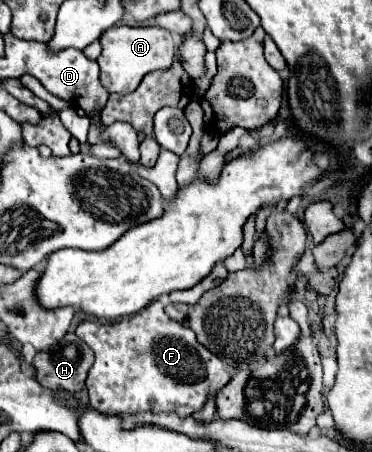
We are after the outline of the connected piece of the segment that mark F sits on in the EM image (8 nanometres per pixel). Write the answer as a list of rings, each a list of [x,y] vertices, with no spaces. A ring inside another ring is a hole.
[[[152,301],[144,311],[136,315],[102,323],[98,319],[86,319],[76,327],[76,335],[94,351],[96,361],[88,373],[86,389],[90,395],[90,407],[116,415],[116,413],[142,413],[142,411],[176,411],[178,415],[192,415],[200,411],[210,395],[216,395],[222,389],[230,375],[224,369],[224,363],[212,355],[204,345],[196,341],[196,333],[190,327],[184,327],[180,321],[174,321],[166,315],[162,301]]]

